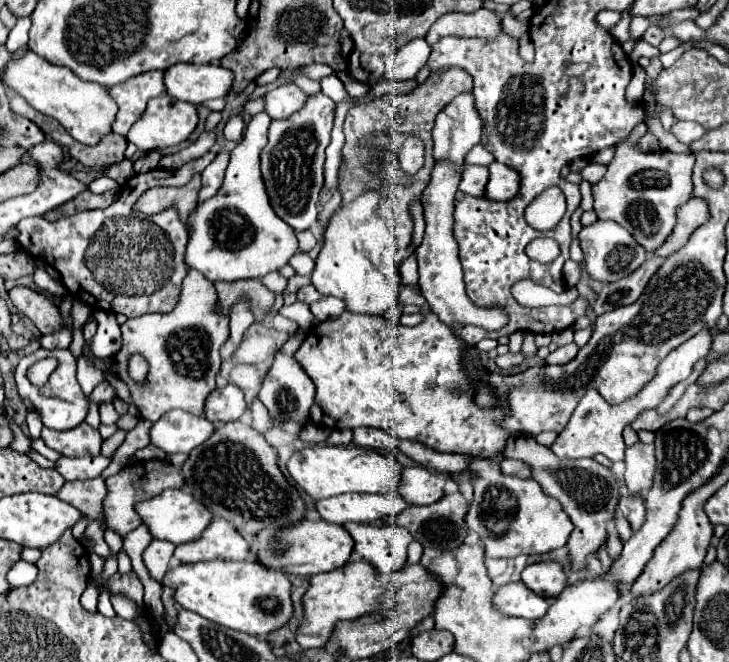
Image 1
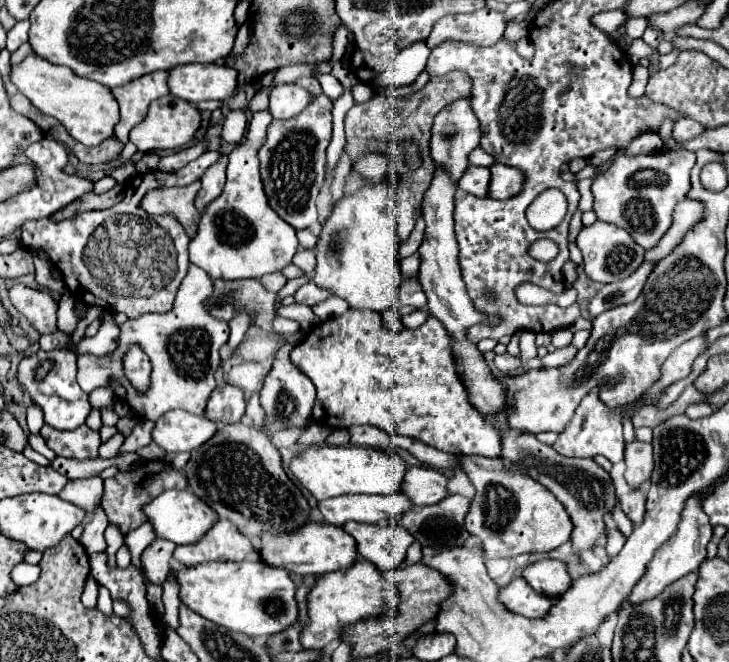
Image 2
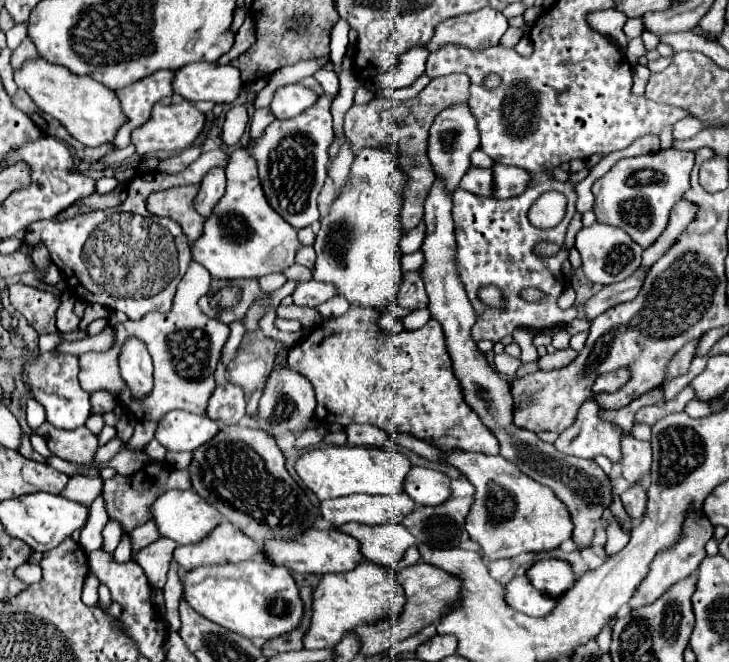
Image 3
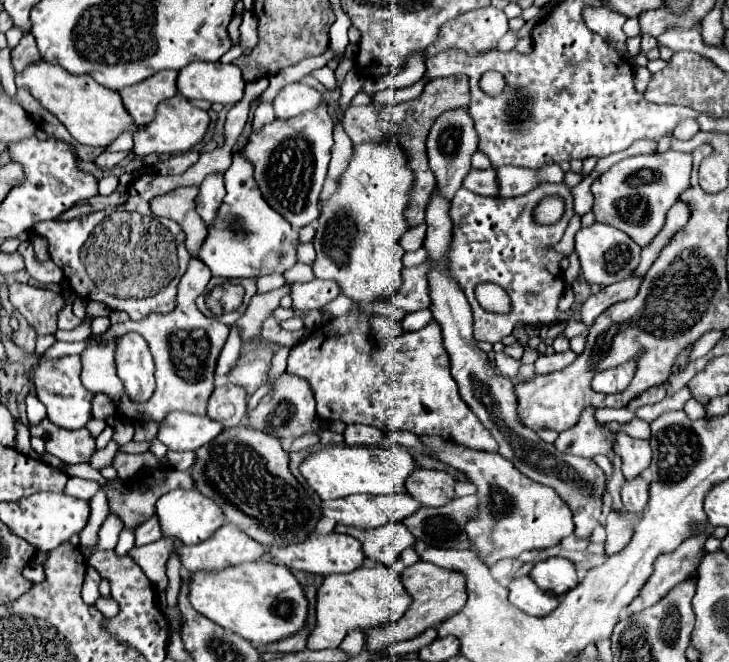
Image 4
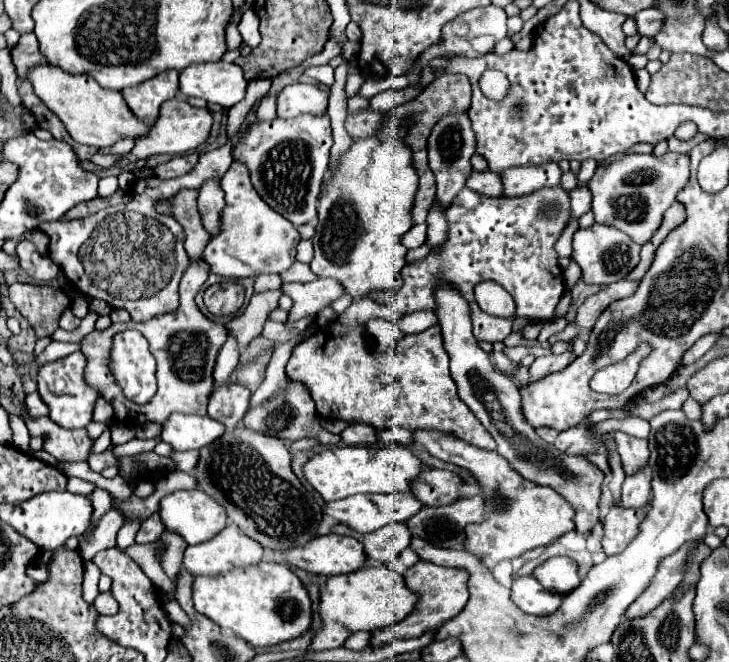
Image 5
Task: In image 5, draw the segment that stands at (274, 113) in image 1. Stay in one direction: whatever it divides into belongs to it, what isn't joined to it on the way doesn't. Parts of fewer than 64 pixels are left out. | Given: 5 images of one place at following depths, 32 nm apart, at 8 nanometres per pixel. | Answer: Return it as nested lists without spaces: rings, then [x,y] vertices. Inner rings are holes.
[[[290,84],[278,94],[278,104],[276,104],[276,114],[280,118],[294,118],[300,114],[324,114],[326,104],[328,104],[328,94],[318,90],[312,84]]]

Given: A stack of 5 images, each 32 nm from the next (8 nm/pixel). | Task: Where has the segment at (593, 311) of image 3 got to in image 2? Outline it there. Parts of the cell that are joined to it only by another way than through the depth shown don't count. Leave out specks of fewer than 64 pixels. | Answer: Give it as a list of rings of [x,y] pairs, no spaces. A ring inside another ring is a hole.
[[[644,262],[632,276],[618,280],[618,282],[612,282],[612,284],[604,284],[604,288],[596,294],[596,298],[592,298],[592,302],[588,306],[590,314],[598,316],[614,306],[634,302],[640,296],[642,288],[644,288],[644,284],[646,284],[646,280],[652,274],[656,264],[658,262]]]

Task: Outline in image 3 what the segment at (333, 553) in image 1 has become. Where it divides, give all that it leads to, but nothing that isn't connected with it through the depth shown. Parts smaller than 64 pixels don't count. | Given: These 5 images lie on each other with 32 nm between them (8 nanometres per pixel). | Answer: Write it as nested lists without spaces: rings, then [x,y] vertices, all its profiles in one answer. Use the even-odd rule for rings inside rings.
[[[316,526],[306,528],[304,534],[300,534],[296,540],[264,540],[262,544],[266,558],[272,564],[286,566],[288,570],[300,572],[300,574],[328,574],[328,572],[352,570],[362,560],[358,546],[360,544],[352,536],[340,532],[338,528],[320,530]]]

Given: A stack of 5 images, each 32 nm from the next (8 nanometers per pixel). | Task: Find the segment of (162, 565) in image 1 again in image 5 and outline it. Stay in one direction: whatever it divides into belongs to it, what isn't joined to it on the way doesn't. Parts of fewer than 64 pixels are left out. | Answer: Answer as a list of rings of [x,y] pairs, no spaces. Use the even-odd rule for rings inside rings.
[[[164,542],[134,544],[134,546],[130,546],[130,548],[126,550],[126,554],[142,566],[144,574],[152,580],[152,584],[154,584],[160,592],[168,594],[170,588],[172,588],[172,582],[170,582],[170,578],[164,574],[162,560],[160,560],[162,554],[164,554],[164,548],[166,548]]]

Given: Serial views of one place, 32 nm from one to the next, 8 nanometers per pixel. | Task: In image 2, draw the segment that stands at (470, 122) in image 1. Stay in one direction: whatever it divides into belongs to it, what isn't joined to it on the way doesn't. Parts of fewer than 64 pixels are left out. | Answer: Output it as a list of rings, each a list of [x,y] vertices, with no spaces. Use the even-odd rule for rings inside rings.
[[[470,98],[454,100],[448,108],[444,108],[432,126],[432,160],[436,166],[444,166],[450,170],[454,180],[460,180],[468,166],[468,154],[480,144],[480,124],[476,114],[472,112]]]

